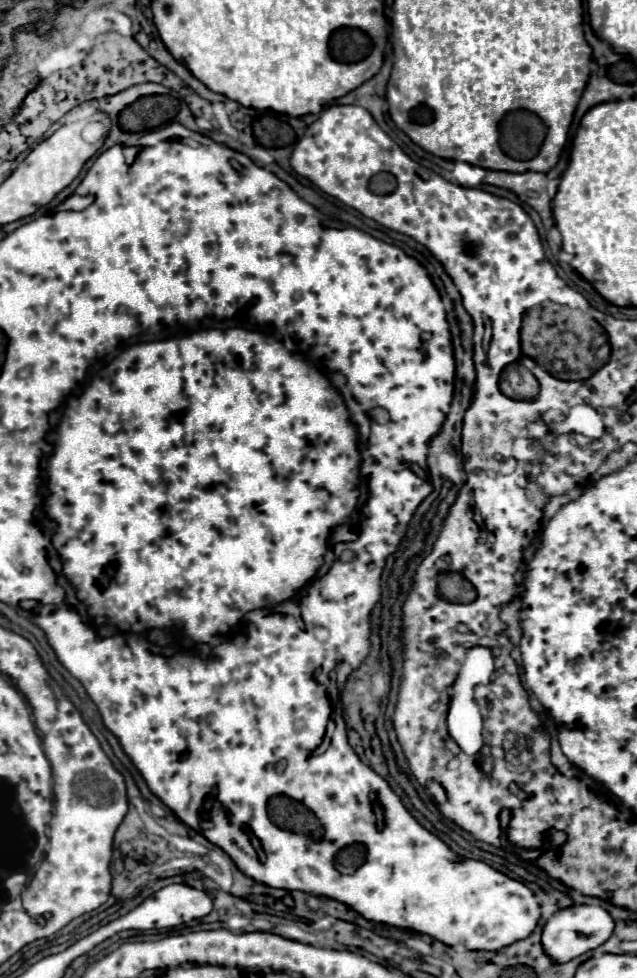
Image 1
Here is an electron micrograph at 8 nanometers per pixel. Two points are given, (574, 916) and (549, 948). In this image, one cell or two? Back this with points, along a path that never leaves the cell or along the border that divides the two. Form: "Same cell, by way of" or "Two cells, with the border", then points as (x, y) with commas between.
Same cell, by way of (548, 937)

